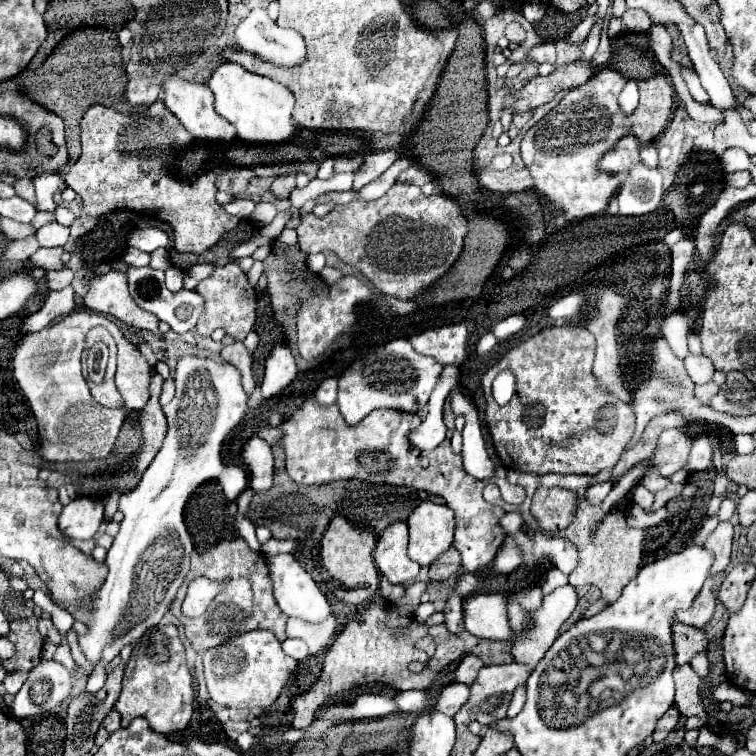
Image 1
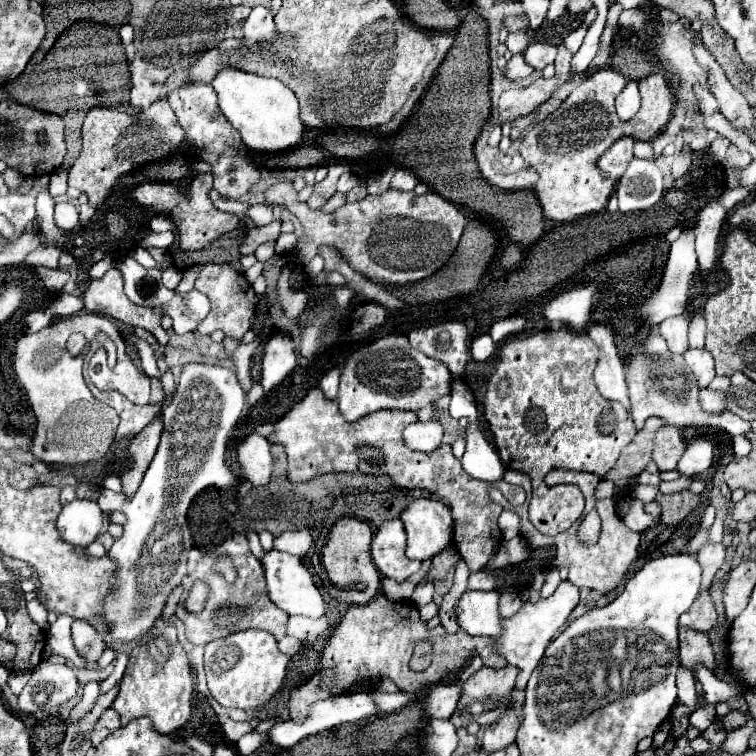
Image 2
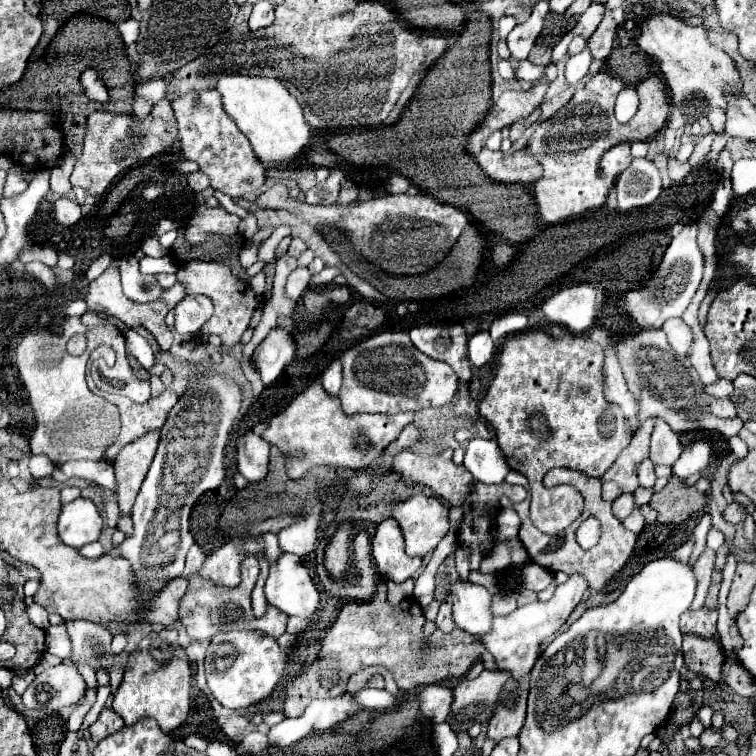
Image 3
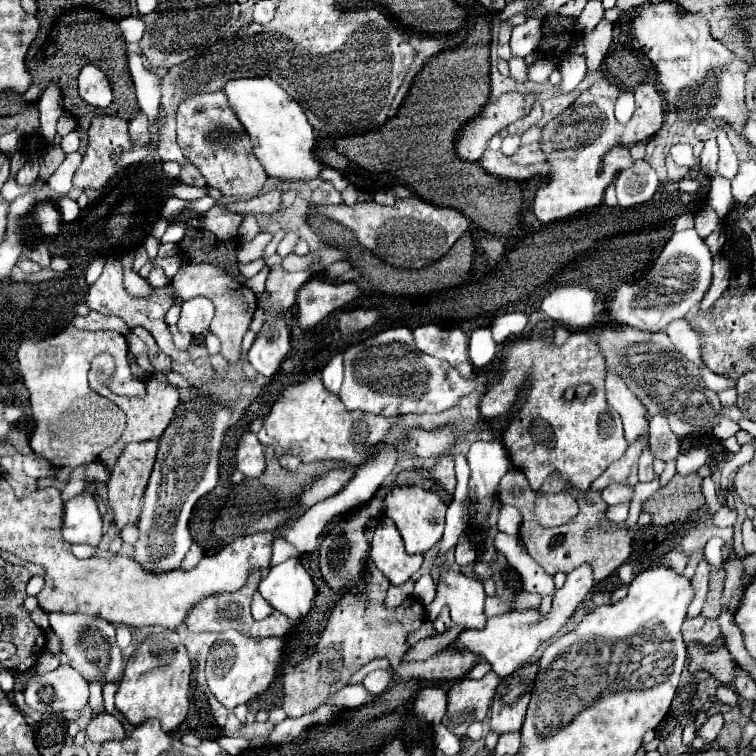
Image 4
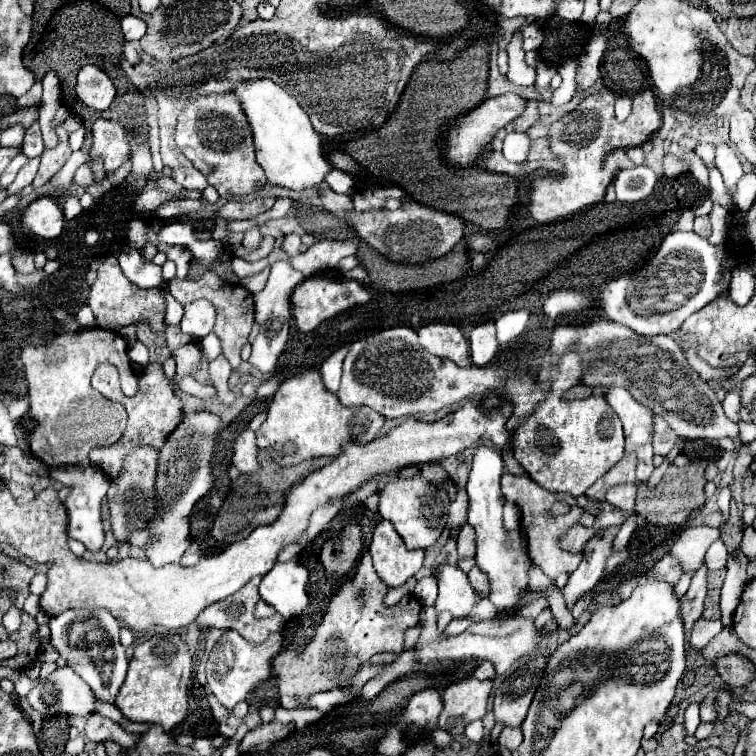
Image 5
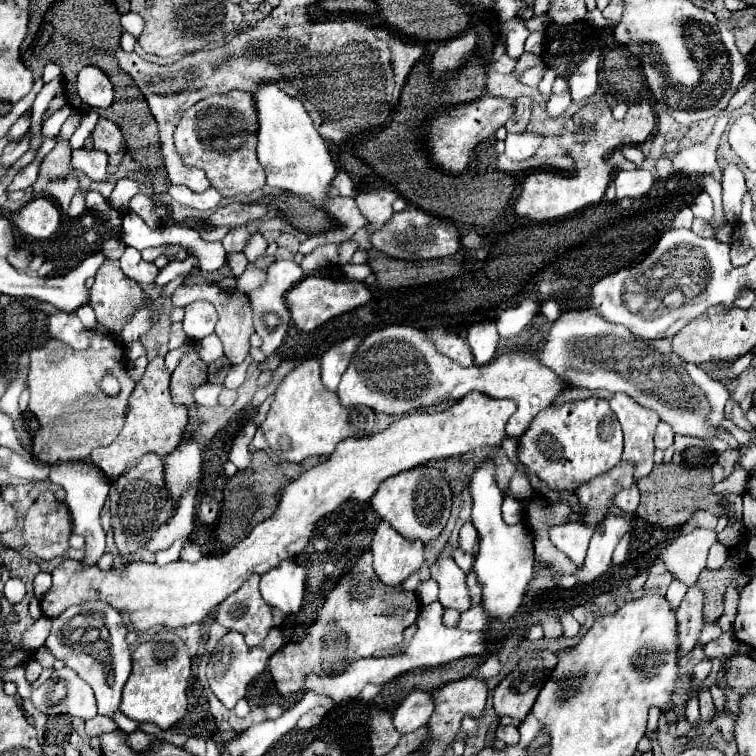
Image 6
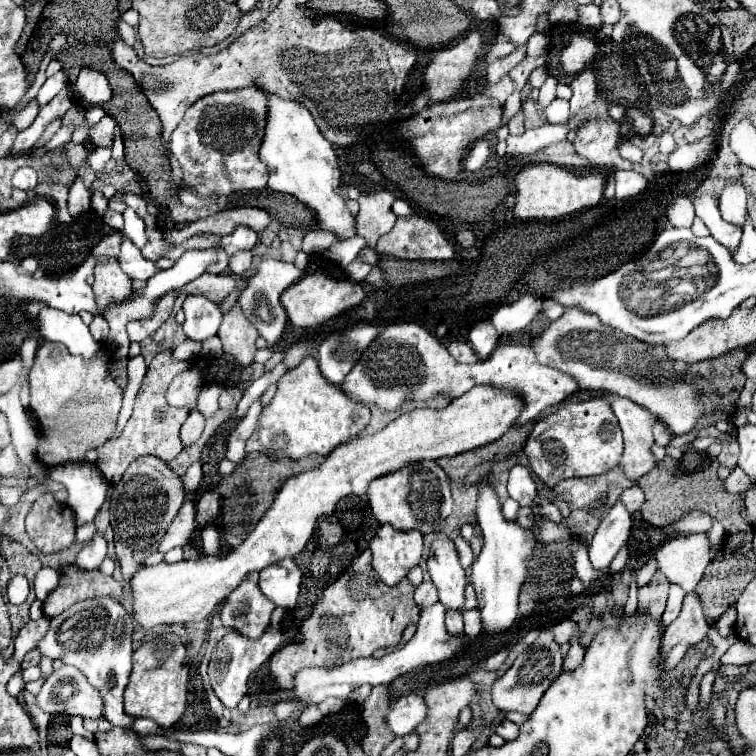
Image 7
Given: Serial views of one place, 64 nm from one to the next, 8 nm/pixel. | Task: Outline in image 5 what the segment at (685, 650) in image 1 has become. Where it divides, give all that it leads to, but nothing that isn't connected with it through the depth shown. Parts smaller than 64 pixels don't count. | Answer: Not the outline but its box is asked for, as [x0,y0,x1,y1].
[712,654,754,688]

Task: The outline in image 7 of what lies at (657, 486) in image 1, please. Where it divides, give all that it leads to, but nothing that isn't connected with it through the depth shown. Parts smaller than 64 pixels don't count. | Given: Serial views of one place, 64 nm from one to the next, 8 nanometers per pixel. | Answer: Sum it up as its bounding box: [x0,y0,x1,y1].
[612,396,658,480]

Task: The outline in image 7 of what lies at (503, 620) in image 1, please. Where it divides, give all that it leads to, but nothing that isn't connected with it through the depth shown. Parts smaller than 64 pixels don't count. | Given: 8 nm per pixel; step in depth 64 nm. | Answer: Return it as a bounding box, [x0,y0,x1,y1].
[428,534,466,608]

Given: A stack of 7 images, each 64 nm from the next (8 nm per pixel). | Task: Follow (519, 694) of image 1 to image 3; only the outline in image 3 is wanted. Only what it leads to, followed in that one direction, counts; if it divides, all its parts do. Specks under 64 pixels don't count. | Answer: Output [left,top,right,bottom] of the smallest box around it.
[480,576,586,680]

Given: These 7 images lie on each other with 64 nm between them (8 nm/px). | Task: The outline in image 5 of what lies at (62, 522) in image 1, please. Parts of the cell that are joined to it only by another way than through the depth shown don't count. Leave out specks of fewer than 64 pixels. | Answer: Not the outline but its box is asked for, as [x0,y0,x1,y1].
[50,466,110,552]

